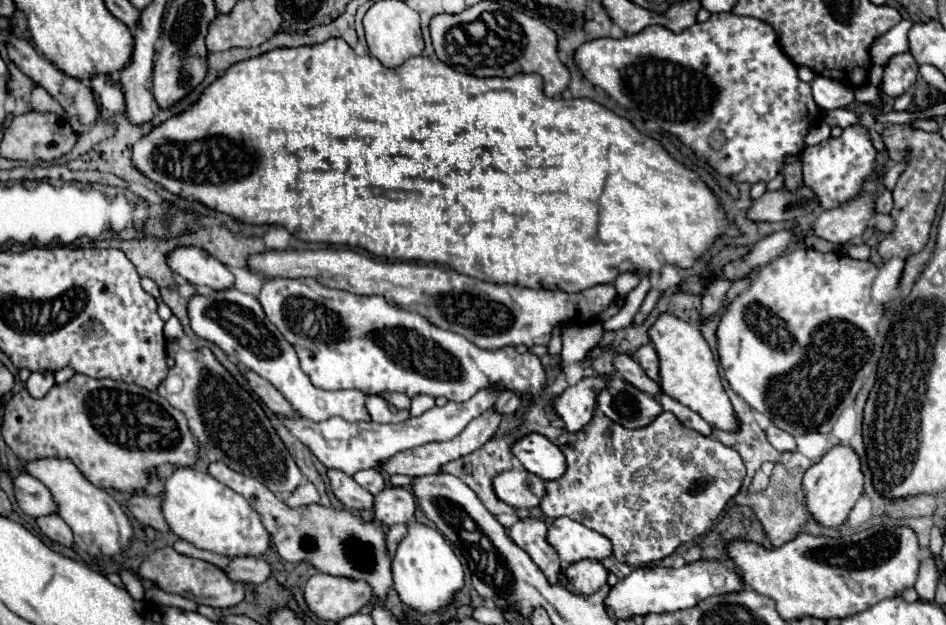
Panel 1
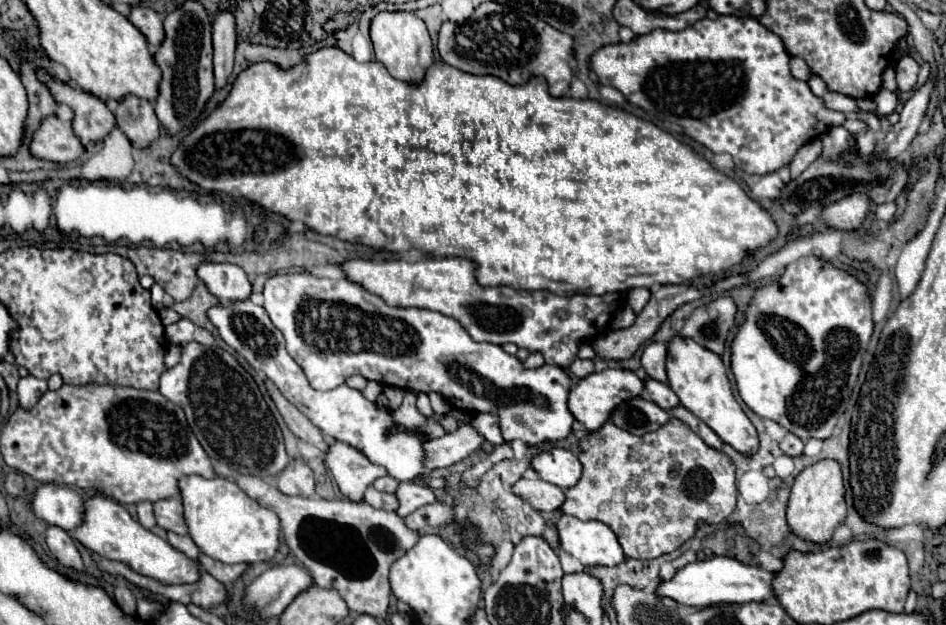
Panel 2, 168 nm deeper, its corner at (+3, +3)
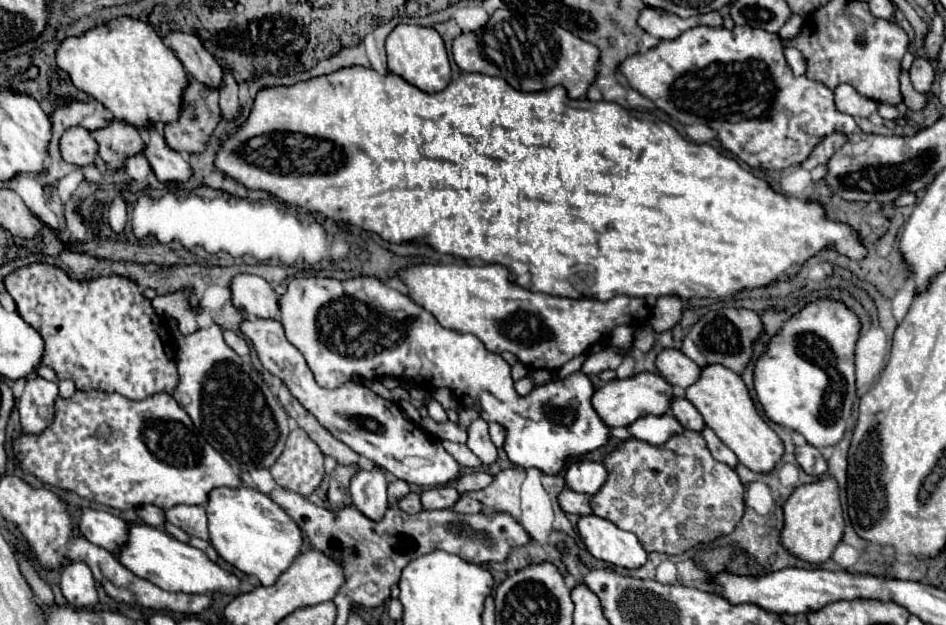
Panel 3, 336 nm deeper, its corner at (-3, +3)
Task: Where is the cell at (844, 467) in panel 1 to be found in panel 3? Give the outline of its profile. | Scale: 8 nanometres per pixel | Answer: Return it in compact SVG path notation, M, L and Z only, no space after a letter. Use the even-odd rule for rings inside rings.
M825 477L821 481L797 487L785 501L783 515L785 523L779 533L779 541L783 543L783 547L787 547L787 551L791 551L791 555L811 565L821 565L833 555L845 529L843 509L839 503L839 489L833 477Z

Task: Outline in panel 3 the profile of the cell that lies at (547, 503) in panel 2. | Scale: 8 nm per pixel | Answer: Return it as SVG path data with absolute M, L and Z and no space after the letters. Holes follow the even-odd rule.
M563 489L559 493L559 505L565 513L573 513L573 515L579 515L579 517L593 515L591 497L577 493L577 491L571 491L571 489Z

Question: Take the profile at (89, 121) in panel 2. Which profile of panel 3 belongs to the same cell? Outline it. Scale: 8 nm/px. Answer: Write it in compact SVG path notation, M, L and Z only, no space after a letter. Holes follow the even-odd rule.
M113 121L111 127L93 131L91 135L99 143L99 157L113 169L123 169L129 157L143 153L145 141L141 133L123 121Z

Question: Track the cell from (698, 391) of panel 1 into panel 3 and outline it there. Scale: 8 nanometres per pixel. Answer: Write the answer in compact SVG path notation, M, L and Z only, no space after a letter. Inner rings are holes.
M709 365L701 371L701 379L695 385L687 387L685 397L703 415L707 427L711 427L715 431L715 435L737 455L739 463L743 463L745 467L749 467L755 473L771 473L775 469L775 465L779 463L779 459L785 453L783 441L761 419L761 415L749 395L749 389L745 387L743 379L737 373L733 373L731 369L727 369L723 365Z

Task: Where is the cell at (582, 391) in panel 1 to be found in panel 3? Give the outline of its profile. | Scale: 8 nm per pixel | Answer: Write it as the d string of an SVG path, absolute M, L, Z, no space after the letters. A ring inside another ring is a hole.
M639 373L629 379L613 379L593 395L593 407L609 427L629 427L643 415L665 415L673 403L673 387L657 373Z

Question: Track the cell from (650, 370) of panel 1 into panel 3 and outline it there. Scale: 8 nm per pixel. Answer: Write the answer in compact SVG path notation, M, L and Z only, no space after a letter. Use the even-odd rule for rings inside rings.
M665 349L657 357L657 369L671 385L687 389L701 377L701 367L677 349Z

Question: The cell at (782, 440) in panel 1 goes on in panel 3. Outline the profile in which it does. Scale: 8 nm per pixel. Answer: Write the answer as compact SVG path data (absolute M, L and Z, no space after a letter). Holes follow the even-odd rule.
M803 445L803 447L797 447L795 449L795 455L797 455L797 463L801 465L801 469L807 473L807 475L813 475L813 477L819 477L819 475L825 475L827 473L827 463L825 459L821 457L821 451L813 445Z

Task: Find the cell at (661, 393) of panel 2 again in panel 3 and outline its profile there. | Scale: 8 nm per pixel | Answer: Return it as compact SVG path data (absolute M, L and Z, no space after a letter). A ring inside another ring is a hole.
M675 397L673 403L671 403L671 413L677 417L677 421L679 421L685 429L691 429L691 431L701 433L703 427L705 427L705 421L703 421L701 413L699 413L687 399Z

